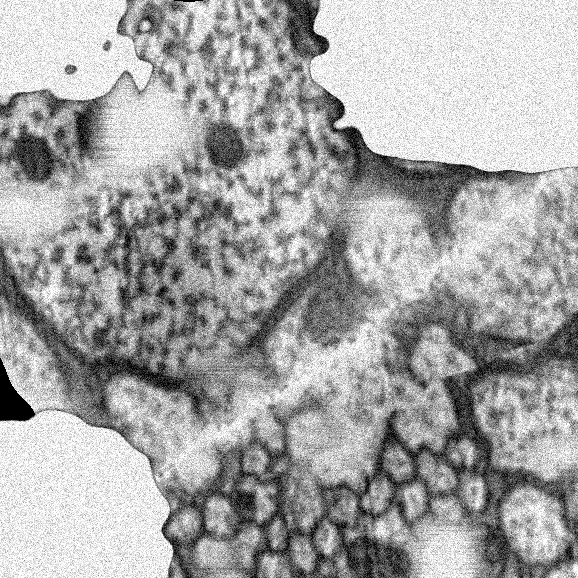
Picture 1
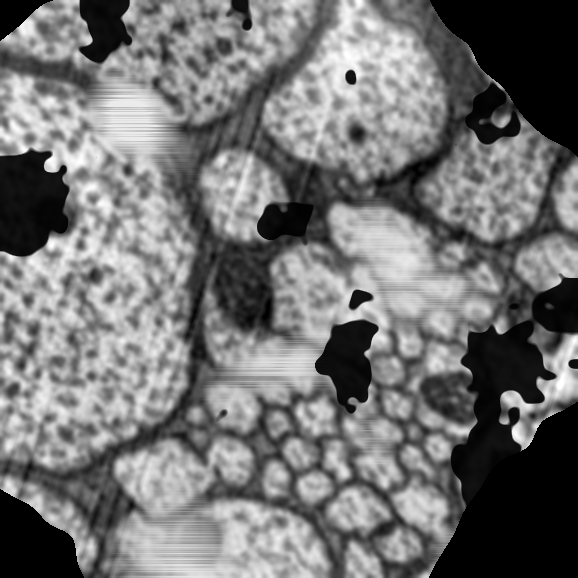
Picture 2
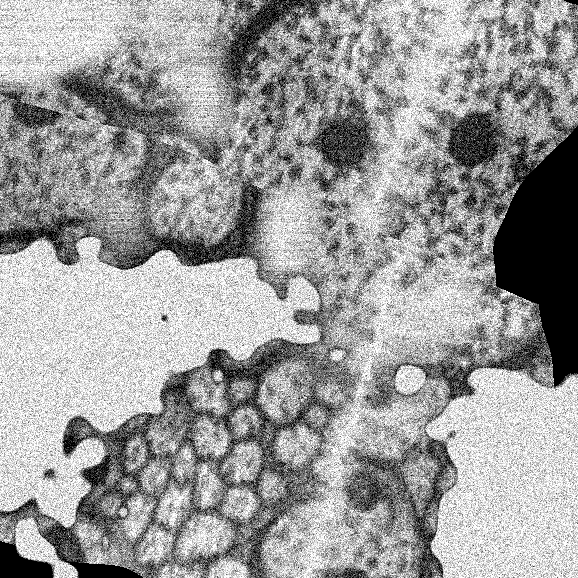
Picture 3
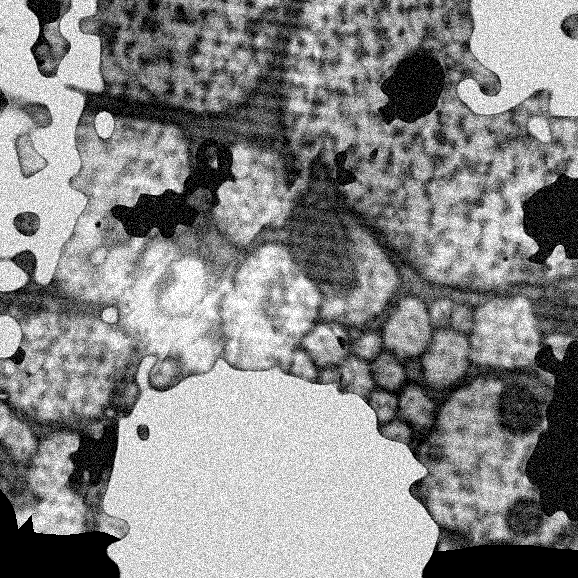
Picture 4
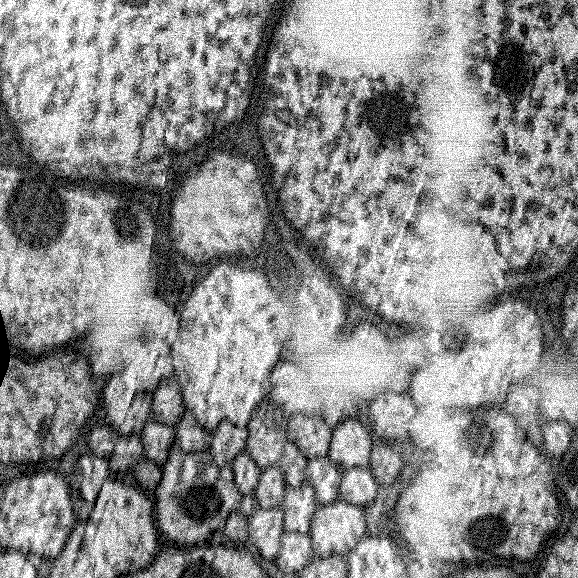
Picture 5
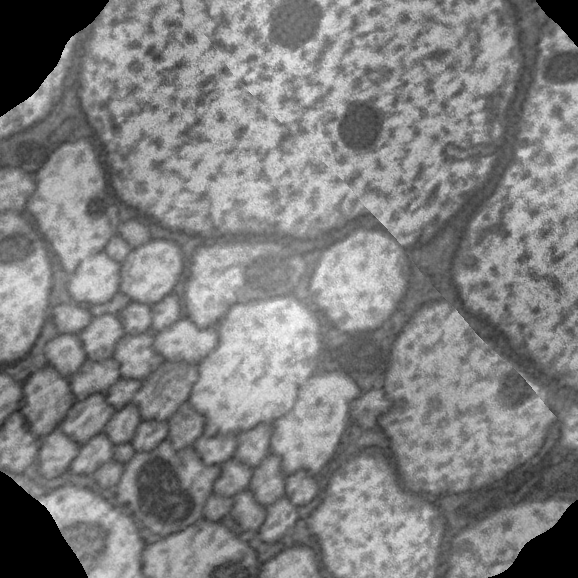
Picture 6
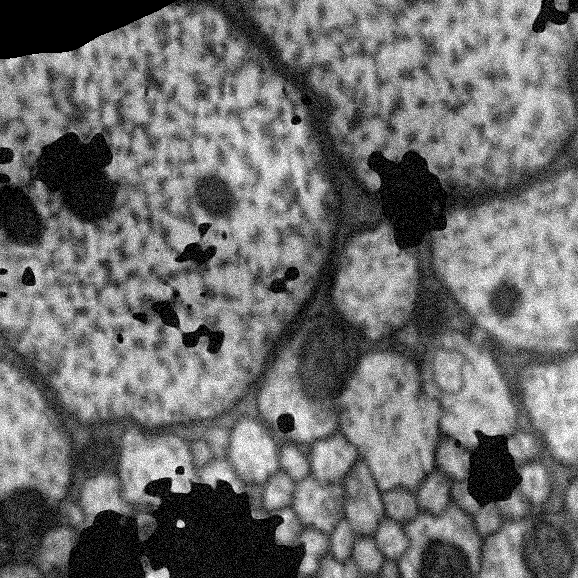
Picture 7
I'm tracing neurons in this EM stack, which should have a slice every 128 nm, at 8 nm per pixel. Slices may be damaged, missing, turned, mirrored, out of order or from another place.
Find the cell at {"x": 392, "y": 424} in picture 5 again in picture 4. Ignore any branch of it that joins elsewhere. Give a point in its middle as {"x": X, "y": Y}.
{"x": 445, "y": 362}

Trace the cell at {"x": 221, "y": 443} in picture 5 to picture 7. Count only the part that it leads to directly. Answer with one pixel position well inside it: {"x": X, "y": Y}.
{"x": 399, "y": 505}

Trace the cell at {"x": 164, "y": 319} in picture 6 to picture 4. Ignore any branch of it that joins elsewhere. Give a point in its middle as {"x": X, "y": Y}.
{"x": 369, "y": 345}

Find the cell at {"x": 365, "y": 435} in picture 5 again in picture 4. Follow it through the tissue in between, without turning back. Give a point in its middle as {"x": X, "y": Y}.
{"x": 383, "y": 405}

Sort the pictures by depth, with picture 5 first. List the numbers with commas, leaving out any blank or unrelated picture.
5, 3, 6, 1, 2, 7, 4

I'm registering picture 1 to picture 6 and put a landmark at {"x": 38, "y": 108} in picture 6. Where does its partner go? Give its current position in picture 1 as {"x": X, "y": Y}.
{"x": 55, "y": 385}

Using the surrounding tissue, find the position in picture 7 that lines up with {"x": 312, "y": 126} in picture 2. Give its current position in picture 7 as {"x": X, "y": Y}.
{"x": 475, "y": 257}

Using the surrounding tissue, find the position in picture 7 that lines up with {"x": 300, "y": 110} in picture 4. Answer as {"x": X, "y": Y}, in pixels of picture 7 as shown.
{"x": 314, "y": 208}

